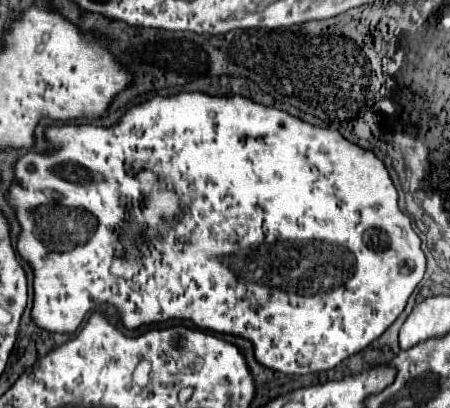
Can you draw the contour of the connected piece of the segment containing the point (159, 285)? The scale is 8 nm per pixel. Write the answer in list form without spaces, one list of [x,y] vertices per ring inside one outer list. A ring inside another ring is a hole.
[[[178,93],[172,97],[154,97],[130,109],[122,117],[122,121],[112,129],[102,129],[94,125],[82,125],[82,127],[62,125],[62,127],[50,127],[46,135],[50,143],[54,145],[54,151],[48,155],[32,153],[32,151],[26,153],[16,165],[18,183],[8,193],[10,203],[16,209],[16,217],[22,225],[22,233],[18,237],[18,251],[24,259],[30,261],[34,269],[32,317],[36,325],[44,327],[46,331],[72,333],[78,329],[78,325],[82,323],[88,311],[92,311],[100,303],[112,303],[122,313],[122,323],[128,329],[136,329],[144,323],[162,323],[168,319],[190,319],[200,329],[212,329],[212,331],[242,335],[250,339],[254,343],[254,355],[258,363],[262,363],[264,367],[270,367],[286,375],[306,375],[306,373],[334,369],[344,359],[360,353],[372,341],[376,341],[398,319],[398,315],[406,307],[408,297],[412,295],[412,291],[424,277],[426,257],[421,248],[421,238],[410,227],[408,215],[402,213],[398,207],[398,193],[396,193],[396,187],[392,185],[392,179],[384,163],[374,153],[364,151],[356,147],[354,143],[346,141],[340,133],[306,125],[304,121],[298,121],[280,109],[264,107],[238,95],[210,97],[204,93]],[[142,169],[152,169],[158,175],[160,189],[168,189],[180,197],[182,213],[174,219],[174,237],[170,241],[162,241],[162,239],[156,239],[158,233],[154,233],[148,239],[148,245],[138,247],[138,259],[132,257],[132,263],[138,265],[138,271],[134,273],[134,277],[122,279],[122,277],[114,277],[110,273],[110,267],[112,267],[112,261],[122,255],[120,233],[128,233],[128,227],[136,227],[136,223],[140,225],[138,219],[140,219],[140,205],[144,197],[140,191],[136,195],[124,195],[124,189],[120,185],[120,175],[138,175]],[[182,225],[184,225],[184,233],[180,235],[178,229]]]

